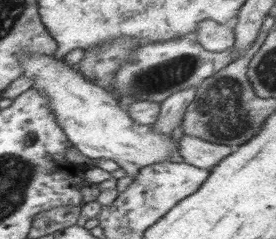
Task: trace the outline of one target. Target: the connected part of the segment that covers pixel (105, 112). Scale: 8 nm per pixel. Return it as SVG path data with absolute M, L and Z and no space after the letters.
M24 53L19 59L24 77L34 79L33 87L49 97L47 107L54 114L61 131L82 155L94 159L112 159L133 179L142 167L178 155L179 142L173 142L170 133L158 133L151 125L136 123L112 93L92 83L64 59L30 53Z

